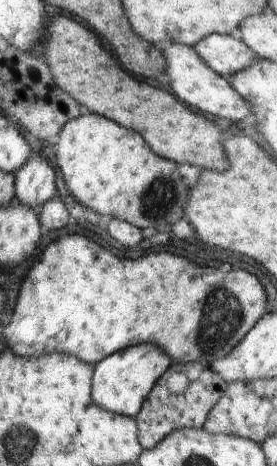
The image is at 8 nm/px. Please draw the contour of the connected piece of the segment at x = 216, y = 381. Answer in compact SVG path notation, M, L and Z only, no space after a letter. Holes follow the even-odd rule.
M173 363L160 377L160 380L156 382L154 388L152 388L152 392L148 394L148 398L142 402L140 412L135 417L138 428L138 440L143 450L154 448L160 440L164 440L168 434L172 434L176 430L182 428L200 430L200 428L203 428L208 413L216 406L216 402L222 398L226 387L227 383L211 369L208 363ZM172 370L186 372L186 376L190 380L190 386L188 386L186 394L168 394L168 390L166 390L164 384L168 380L166 378L168 372L172 372Z

